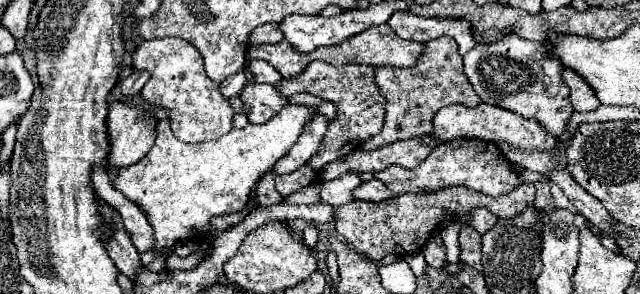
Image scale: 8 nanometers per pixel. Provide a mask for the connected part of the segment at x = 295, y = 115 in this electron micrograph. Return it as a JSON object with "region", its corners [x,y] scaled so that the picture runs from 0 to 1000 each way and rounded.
{"region":[[[453,357],[444,364],[431,398],[425,398],[413,425],[384,425],[381,439],[363,439],[350,466],[338,480],[316,480],[306,493],[284,486],[269,459],[266,418],[259,398],[253,398],[244,418],[244,480],[231,527],[216,548],[213,561],[191,568],[184,575],[181,602],[175,609],[178,643],[184,643],[194,670],[200,670],[206,690],[216,697],[216,711],[228,731],[238,786],[241,786],[241,833],[238,854],[247,854],[253,840],[269,840],[278,820],[303,820],[313,827],[316,806],[325,806],[325,765],[328,745],[338,731],[356,731],[356,724],[372,724],[381,711],[381,697],[391,677],[391,643],[403,622],[403,609],[416,588],[425,582],[425,554],[463,486],[463,459],[469,459],[469,439],[481,418],[481,405],[494,384],[491,364],[478,357]]]}

